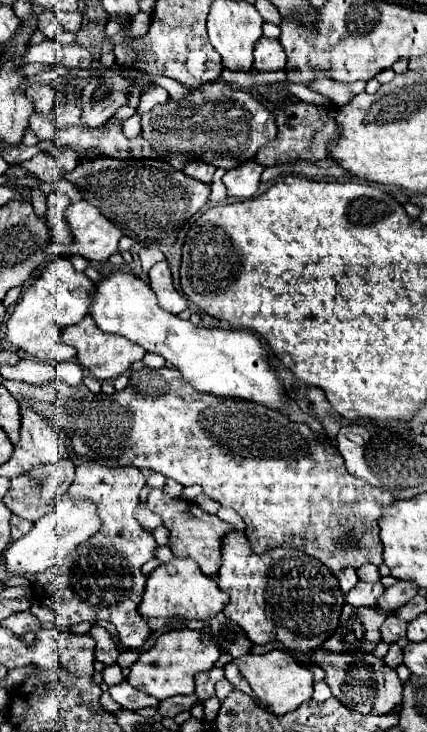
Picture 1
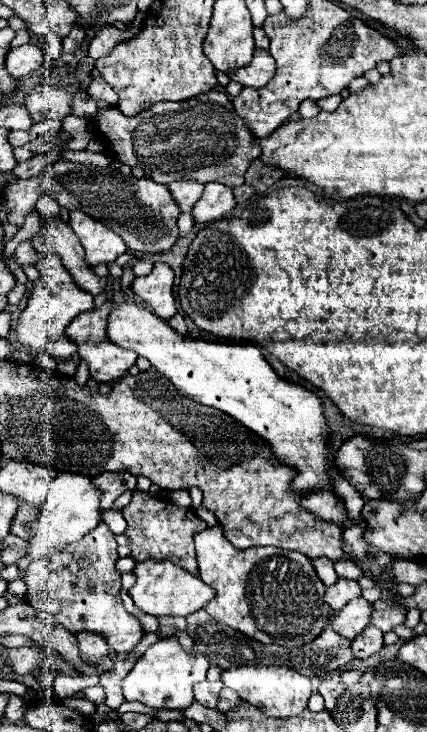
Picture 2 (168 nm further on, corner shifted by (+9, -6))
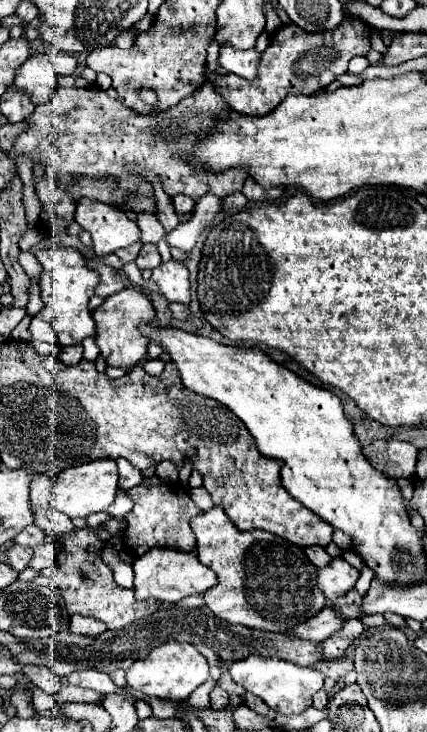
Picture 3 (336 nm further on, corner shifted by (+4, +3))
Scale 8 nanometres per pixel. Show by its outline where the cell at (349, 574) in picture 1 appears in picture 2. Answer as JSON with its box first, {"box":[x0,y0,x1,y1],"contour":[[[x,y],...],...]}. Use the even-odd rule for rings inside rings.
{"box":[313,558,339,586],"contour":[[[319,558],[319,560],[313,560],[313,566],[315,566],[317,576],[323,580],[325,586],[331,586],[331,584],[335,584],[335,582],[339,580],[339,576],[337,576],[337,572],[335,572],[331,560],[327,560],[327,558]]]}

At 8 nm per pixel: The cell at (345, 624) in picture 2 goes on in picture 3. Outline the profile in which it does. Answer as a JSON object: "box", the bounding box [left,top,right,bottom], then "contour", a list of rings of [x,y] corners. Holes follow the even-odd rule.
{"box":[288,609,344,643],"contour":[[[322,609],[312,619],[306,619],[302,623],[298,623],[296,627],[292,627],[288,631],[288,635],[294,635],[304,641],[318,641],[320,643],[320,641],[328,639],[332,633],[336,633],[342,625],[344,625],[344,619],[334,609]]]}

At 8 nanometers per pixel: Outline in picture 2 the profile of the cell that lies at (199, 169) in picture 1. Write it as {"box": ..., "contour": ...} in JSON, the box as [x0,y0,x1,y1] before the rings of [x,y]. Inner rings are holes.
{"box":[169,180,203,212],"contour":[[[177,180],[169,184],[171,194],[175,196],[175,202],[179,204],[181,212],[191,212],[195,202],[201,198],[203,194],[203,184],[199,184],[197,180]]]}

